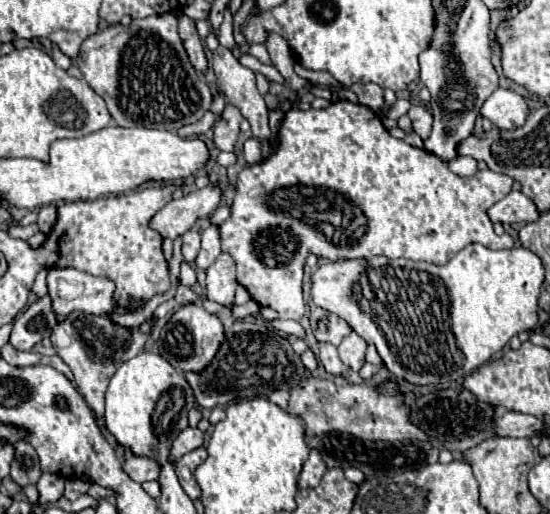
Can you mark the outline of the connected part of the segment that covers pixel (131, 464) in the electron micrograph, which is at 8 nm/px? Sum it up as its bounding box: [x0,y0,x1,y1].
[123,456,161,482]

